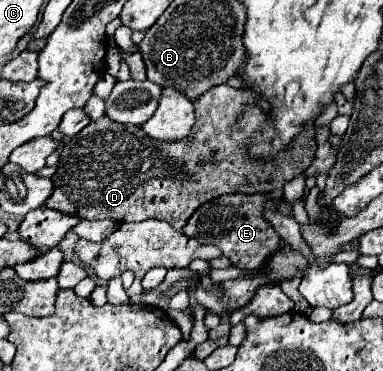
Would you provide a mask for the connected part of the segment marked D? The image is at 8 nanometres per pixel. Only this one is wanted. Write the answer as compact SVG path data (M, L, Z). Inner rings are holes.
M230 85L210 87L206 93L194 99L194 115L196 125L192 133L178 141L160 141L146 135L136 125L120 125L110 121L108 117L100 117L98 121L86 125L74 137L64 137L62 153L58 161L58 169L52 177L54 191L46 201L46 207L56 209L60 213L80 217L80 219L112 219L116 223L132 223L146 219L168 221L176 231L182 231L188 217L202 203L220 197L224 193L270 193L282 189L288 181L298 177L304 169L308 169L314 161L316 153L316 137L314 125L294 141L294 149L290 153L280 153L278 161L270 161L270 165L254 165L250 157L246 157L246 149L238 149L234 141L230 141L230 121L238 117L244 103L254 101L250 91L234 89Z

